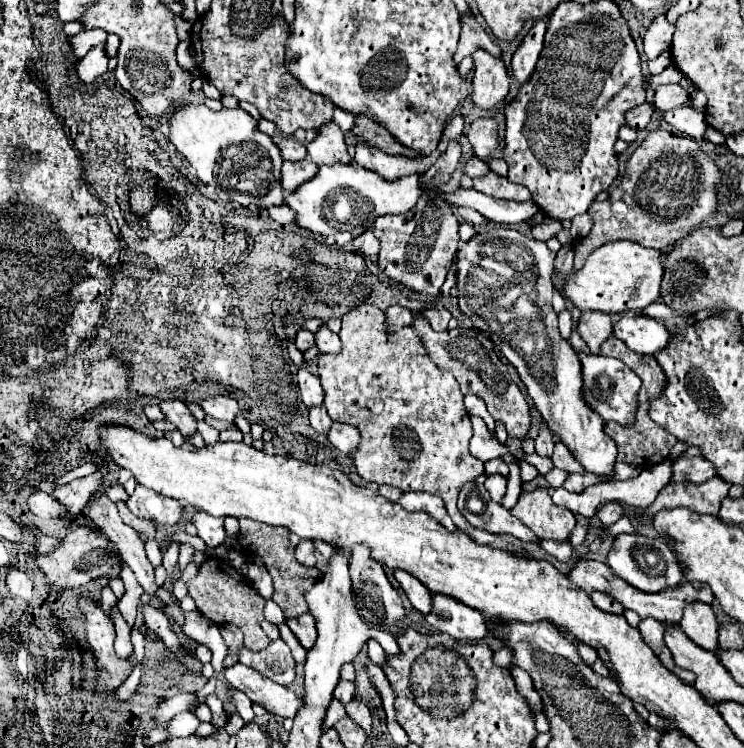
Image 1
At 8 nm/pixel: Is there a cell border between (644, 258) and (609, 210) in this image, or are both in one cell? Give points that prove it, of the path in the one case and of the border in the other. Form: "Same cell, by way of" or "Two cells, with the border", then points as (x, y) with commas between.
Two cells, with the border (574, 270), (579, 271), (579, 269), (582, 269), (587, 257), (595, 249), (618, 240), (632, 241), (649, 249), (658, 249), (663, 253)

